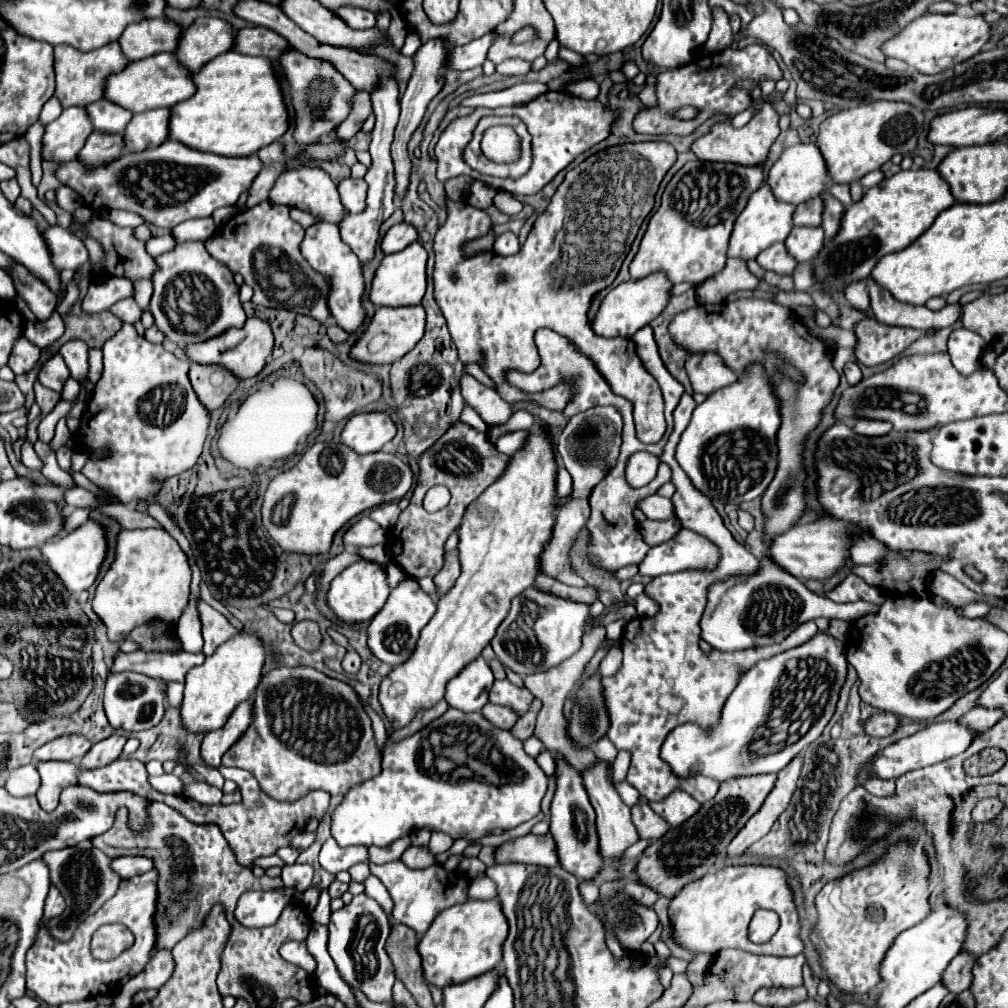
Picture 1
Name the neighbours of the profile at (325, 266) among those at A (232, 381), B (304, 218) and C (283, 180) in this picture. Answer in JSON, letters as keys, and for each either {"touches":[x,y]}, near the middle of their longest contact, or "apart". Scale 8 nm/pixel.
{"A":"apart","B":{"touches":[313,224]},"C":{"touches":[330,222]}}

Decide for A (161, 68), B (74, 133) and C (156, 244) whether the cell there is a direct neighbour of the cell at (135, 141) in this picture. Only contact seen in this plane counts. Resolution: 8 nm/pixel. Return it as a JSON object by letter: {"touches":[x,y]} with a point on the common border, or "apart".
{"A":{"touches":[153,109]},"B":"apart","C":"apart"}

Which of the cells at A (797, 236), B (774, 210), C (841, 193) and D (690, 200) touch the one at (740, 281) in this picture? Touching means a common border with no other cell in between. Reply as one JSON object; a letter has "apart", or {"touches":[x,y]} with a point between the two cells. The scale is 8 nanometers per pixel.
{"A":"apart","B":{"touches":[738,257]},"C":"apart","D":{"touches":[713,274]}}

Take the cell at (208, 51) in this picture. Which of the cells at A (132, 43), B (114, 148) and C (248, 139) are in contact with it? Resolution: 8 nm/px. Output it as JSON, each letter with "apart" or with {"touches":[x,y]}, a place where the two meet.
{"A":{"touches":[179,40]},"B":"apart","C":{"touches":[212,59]}}

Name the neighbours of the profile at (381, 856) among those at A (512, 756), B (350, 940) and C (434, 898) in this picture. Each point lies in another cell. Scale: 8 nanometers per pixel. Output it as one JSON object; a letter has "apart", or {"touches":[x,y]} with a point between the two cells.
{"A":{"touches":[389,844]},"B":"apart","C":{"touches":[383,863]}}

